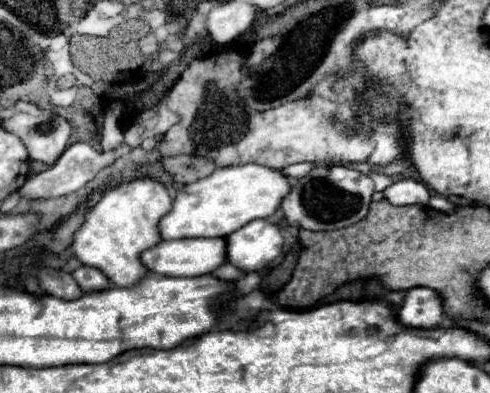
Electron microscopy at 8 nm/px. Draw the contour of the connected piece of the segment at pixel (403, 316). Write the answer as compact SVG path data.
M415 287L407 291L403 307L397 311L399 323L407 327L423 327L423 329L433 329L443 321L443 299L437 291L425 289L425 287Z

